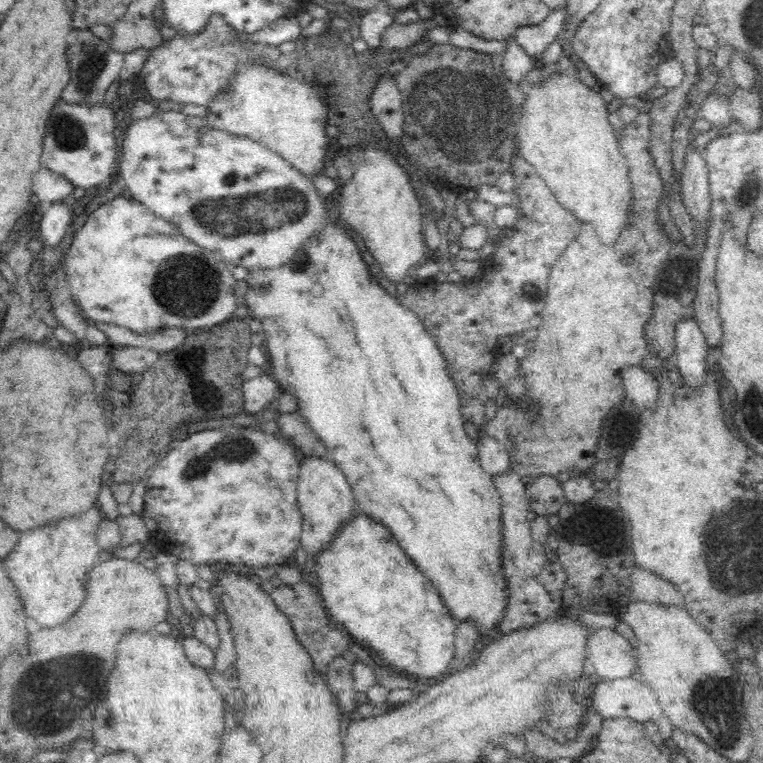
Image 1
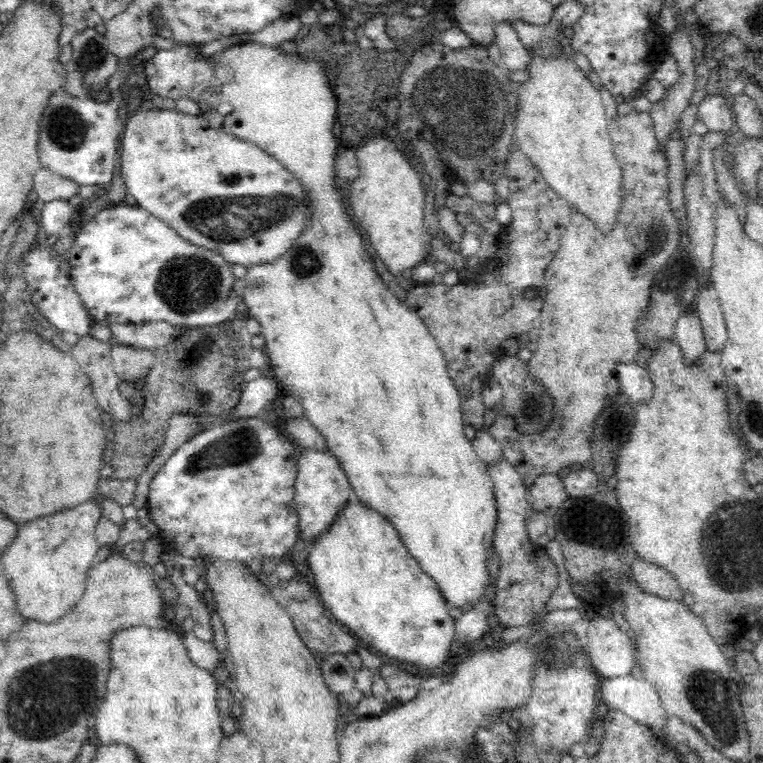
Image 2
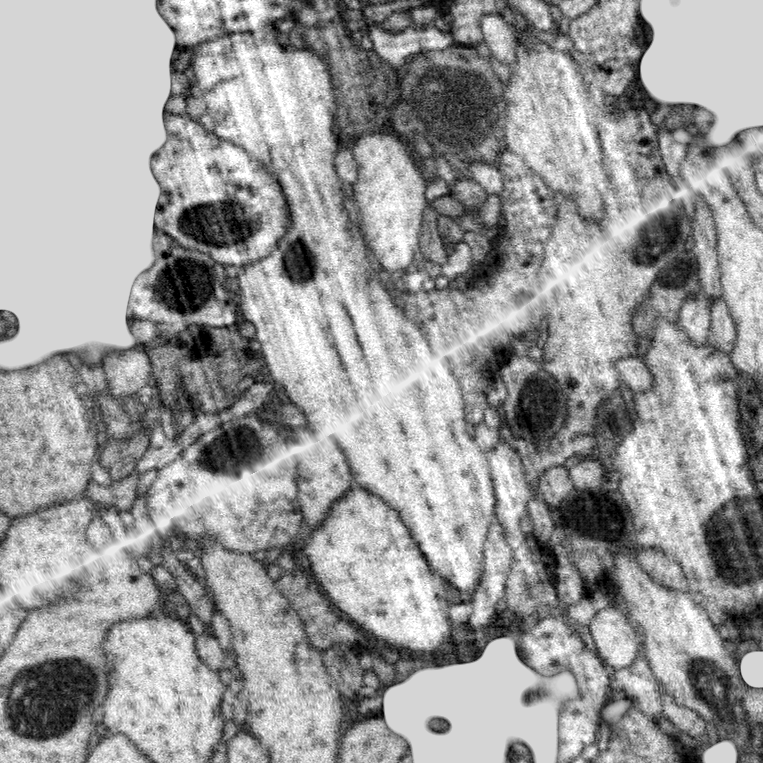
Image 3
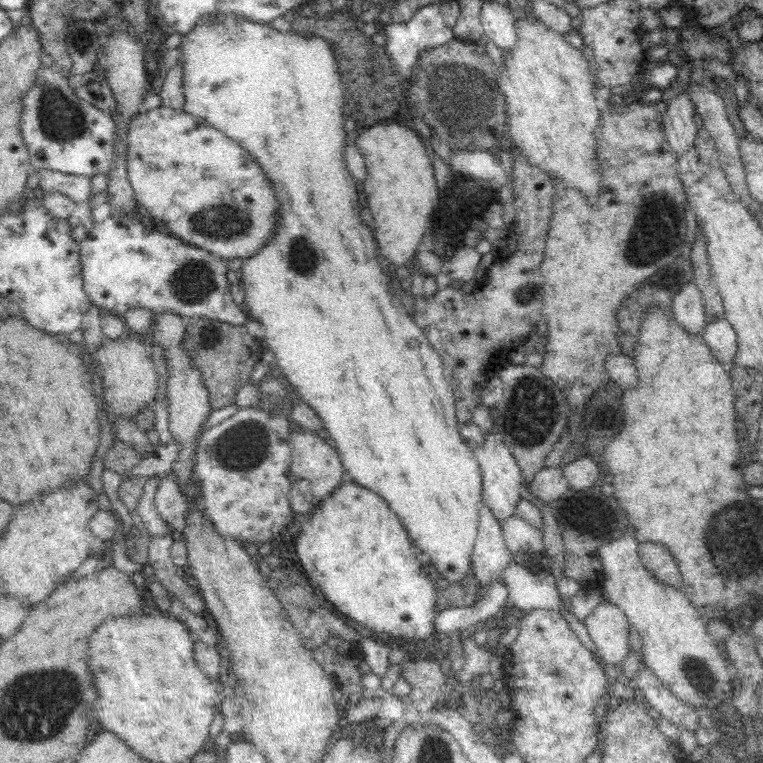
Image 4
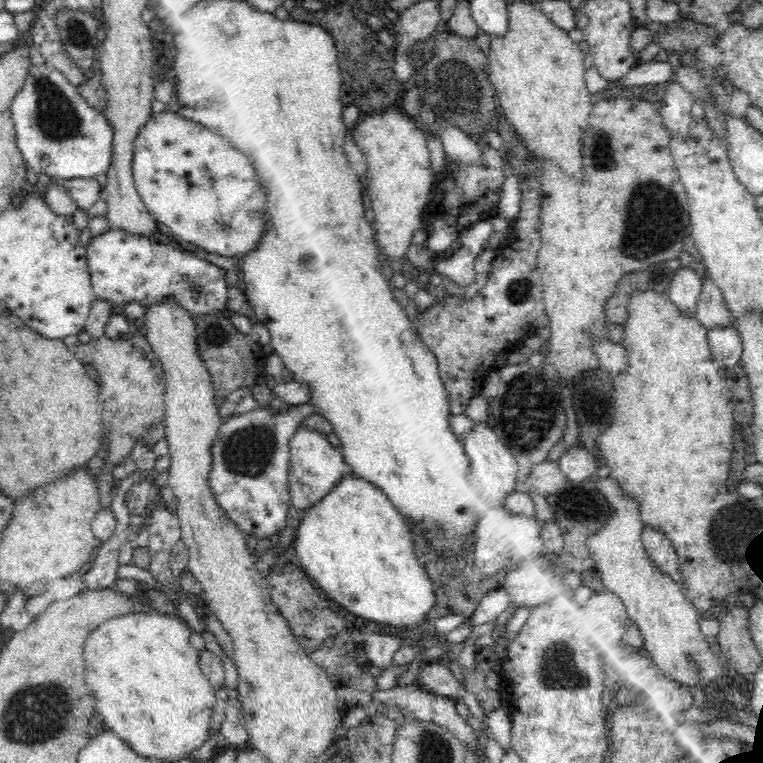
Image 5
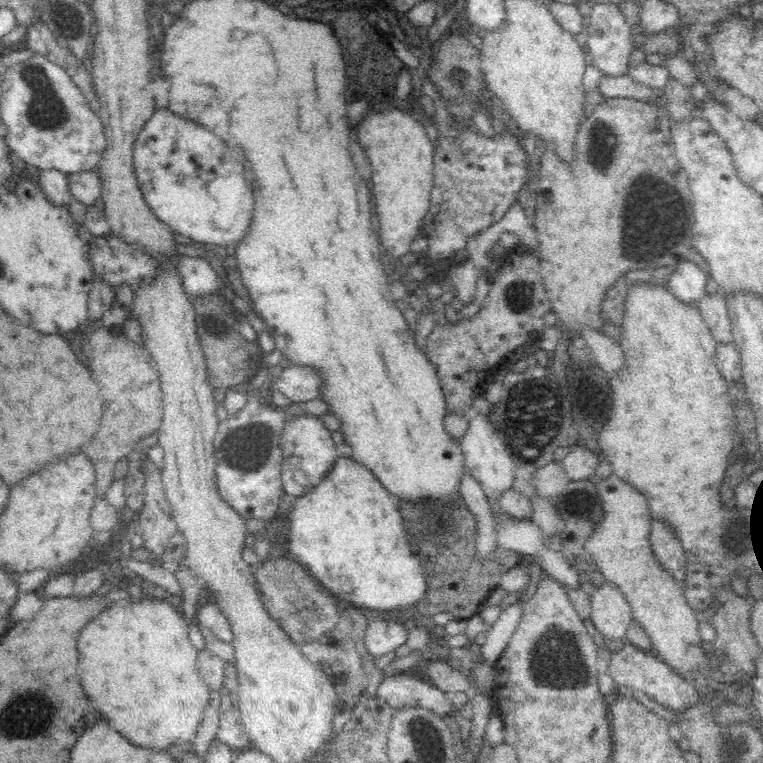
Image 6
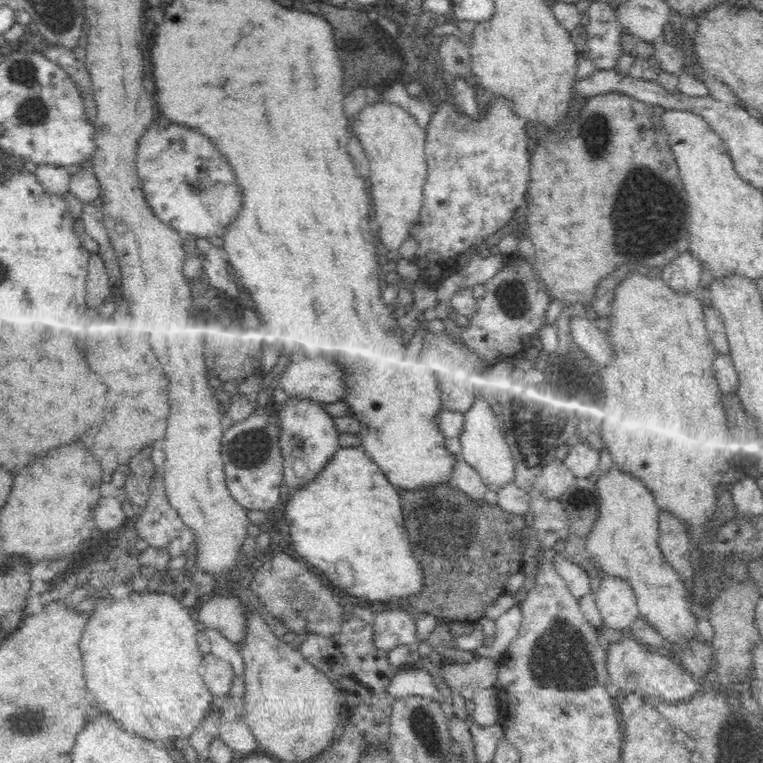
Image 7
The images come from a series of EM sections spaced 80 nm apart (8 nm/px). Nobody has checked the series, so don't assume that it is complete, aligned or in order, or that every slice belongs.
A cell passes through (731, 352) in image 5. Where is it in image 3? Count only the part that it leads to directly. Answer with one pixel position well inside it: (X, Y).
(722, 334)

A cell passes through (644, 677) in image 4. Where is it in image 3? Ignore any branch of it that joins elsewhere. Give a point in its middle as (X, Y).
(686, 721)

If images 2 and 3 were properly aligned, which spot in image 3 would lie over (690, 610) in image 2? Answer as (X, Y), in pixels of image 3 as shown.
(695, 607)

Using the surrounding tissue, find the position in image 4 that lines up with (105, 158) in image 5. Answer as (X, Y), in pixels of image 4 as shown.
(102, 154)

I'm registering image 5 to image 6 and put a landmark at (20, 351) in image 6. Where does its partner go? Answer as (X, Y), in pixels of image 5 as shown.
(23, 355)

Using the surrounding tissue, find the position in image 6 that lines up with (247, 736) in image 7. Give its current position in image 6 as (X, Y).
(243, 735)

